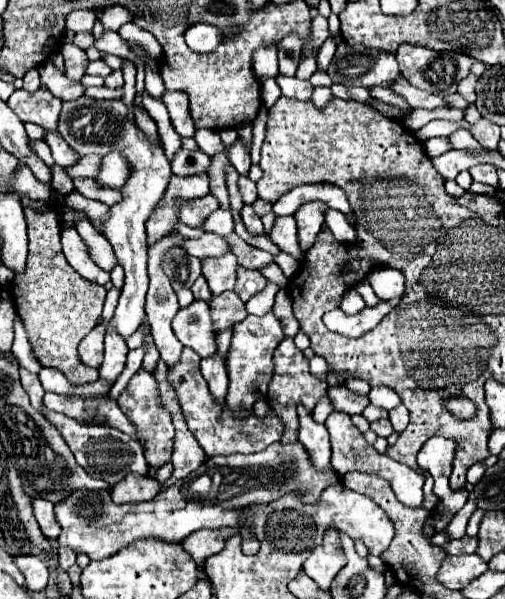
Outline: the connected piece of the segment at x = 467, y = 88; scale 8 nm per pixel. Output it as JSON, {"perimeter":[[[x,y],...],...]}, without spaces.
{"perimeter":[[[470,74],[470,76],[466,76],[466,78],[460,82],[460,86],[458,86],[458,92],[460,92],[468,102],[474,102],[476,82],[478,82],[478,78],[476,78],[474,74]]]}

